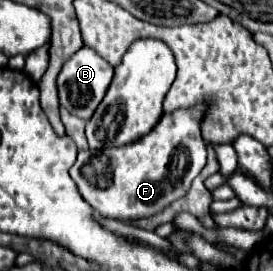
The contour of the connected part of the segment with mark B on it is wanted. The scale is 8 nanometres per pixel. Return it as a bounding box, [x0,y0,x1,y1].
[59,47,113,119]

